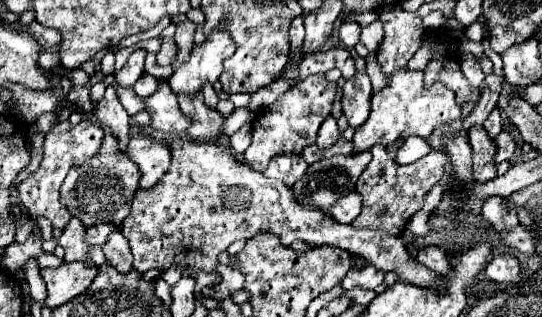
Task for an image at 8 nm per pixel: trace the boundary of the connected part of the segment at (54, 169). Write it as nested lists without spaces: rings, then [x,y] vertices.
[[[64,120],[64,122],[56,122],[52,126],[52,130],[46,134],[46,140],[44,140],[44,156],[42,156],[40,168],[34,174],[30,174],[24,182],[18,184],[22,204],[26,206],[30,216],[34,216],[34,218],[44,216],[52,222],[54,228],[64,230],[64,226],[70,222],[72,214],[60,200],[60,186],[72,168],[82,166],[84,162],[88,162],[90,158],[94,158],[98,154],[100,146],[102,146],[102,138],[104,138],[104,130],[96,124],[92,124],[92,120],[82,120],[76,126],[70,126],[70,122]]]

